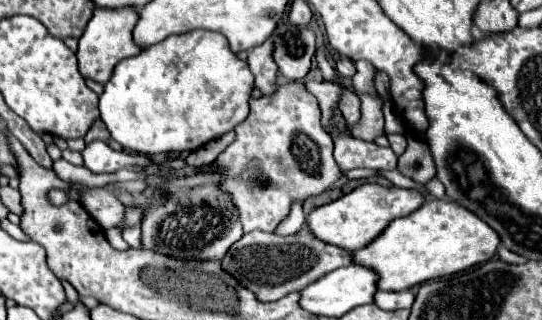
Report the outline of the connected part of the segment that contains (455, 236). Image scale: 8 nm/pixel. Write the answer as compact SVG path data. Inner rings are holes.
M433 199L433 201L423 203L411 215L395 219L393 223L389 223L389 227L377 239L373 239L369 245L353 251L351 255L353 255L353 263L367 267L379 275L377 277L377 289L381 289L381 291L405 291L405 289L411 289L411 287L421 285L425 281L439 279L445 275L453 275L453 273L465 271L473 265L485 263L495 255L497 245L499 245L499 235L485 221L481 221L477 215L465 211L465 207L461 207L457 203Z

